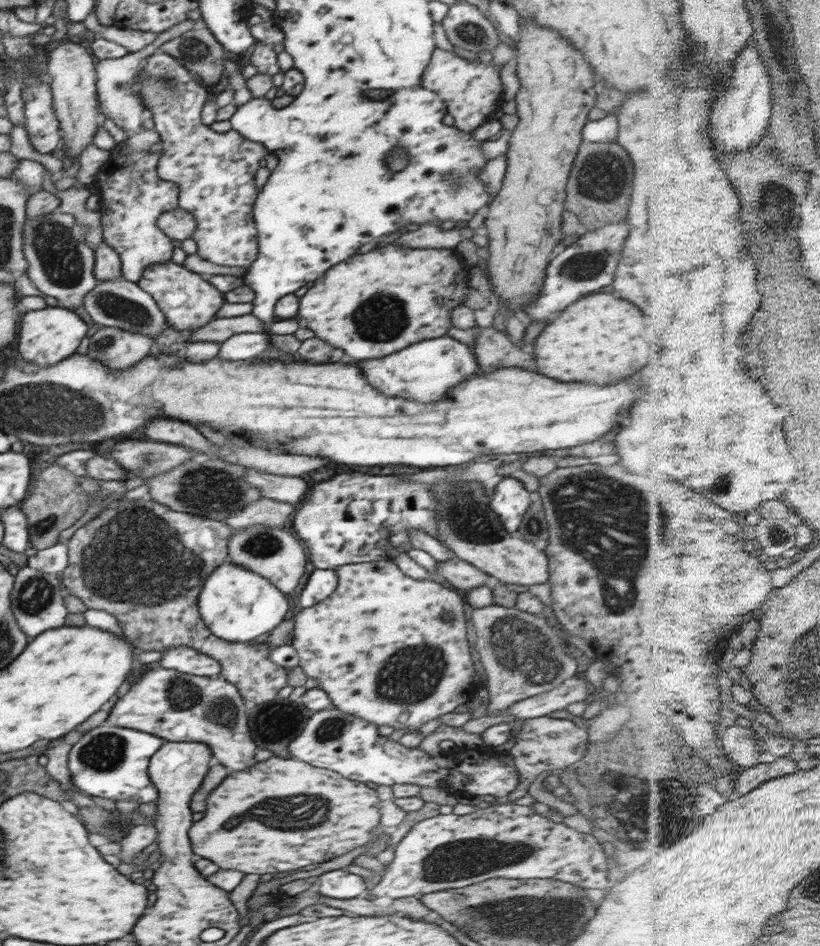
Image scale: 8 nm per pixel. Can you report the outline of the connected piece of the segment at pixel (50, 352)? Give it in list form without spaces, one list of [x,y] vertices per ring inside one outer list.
[[[48,306],[42,310],[28,311],[26,316],[22,316],[18,332],[18,354],[36,366],[54,366],[76,352],[82,338],[88,334],[88,328],[79,315],[67,308]]]

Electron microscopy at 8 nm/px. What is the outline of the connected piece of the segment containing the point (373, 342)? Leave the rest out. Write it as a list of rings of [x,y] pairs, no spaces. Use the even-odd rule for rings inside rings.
[[[384,246],[368,254],[351,255],[345,261],[331,266],[299,297],[300,324],[302,328],[313,330],[317,339],[342,348],[356,360],[382,358],[410,344],[428,338],[440,338],[451,327],[451,312],[456,306],[462,305],[464,296],[470,293],[467,286],[469,269],[458,258],[453,249],[402,246]]]

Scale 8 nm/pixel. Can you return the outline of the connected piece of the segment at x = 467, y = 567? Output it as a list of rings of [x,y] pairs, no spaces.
[[[456,557],[444,562],[437,561],[436,570],[444,578],[445,585],[454,586],[460,590],[484,586],[484,582],[490,577],[479,568]]]

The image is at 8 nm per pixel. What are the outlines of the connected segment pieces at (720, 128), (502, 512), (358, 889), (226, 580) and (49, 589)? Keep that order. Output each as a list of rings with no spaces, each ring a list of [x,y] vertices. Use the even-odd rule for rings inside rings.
[[[753,39],[744,53],[736,59],[731,85],[715,102],[710,130],[719,154],[751,149],[768,137],[774,113],[774,92],[771,70],[764,62],[756,39]]]
[[[509,476],[504,477],[496,485],[490,497],[490,506],[498,515],[502,528],[516,535],[523,516],[535,495],[529,492],[520,480]]]
[[[345,868],[326,872],[318,876],[317,881],[320,883],[320,894],[344,900],[361,897],[369,886],[362,876],[350,874]]]
[[[226,561],[222,563],[222,566],[215,568],[207,578],[208,580],[204,582],[204,586],[200,591],[200,598],[198,598],[200,616],[205,625],[212,630],[212,634],[228,642],[245,643],[274,630],[280,622],[284,621],[286,614],[292,609],[288,605],[288,598],[286,598],[285,593],[278,590],[276,585],[243,566],[236,566],[236,564]]]
[[[20,568],[14,579],[14,590],[12,590],[12,612],[28,636],[38,636],[44,630],[64,626],[64,620],[68,616],[68,610],[64,606],[66,588],[62,586],[59,574],[48,574],[30,568]]]

